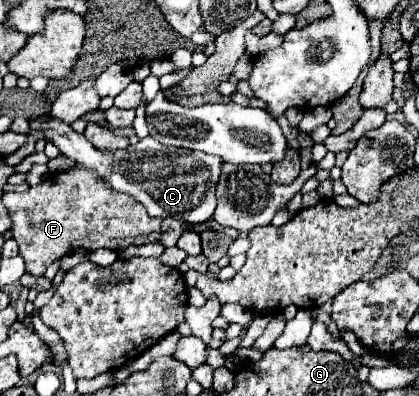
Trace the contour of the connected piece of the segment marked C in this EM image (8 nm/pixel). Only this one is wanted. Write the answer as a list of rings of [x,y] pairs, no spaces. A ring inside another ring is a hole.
[[[38,115],[32,117],[30,125],[36,131],[44,131],[46,137],[68,157],[72,159],[76,165],[92,171],[94,175],[98,175],[104,183],[110,185],[110,189],[118,191],[118,193],[126,193],[132,199],[136,199],[138,203],[142,203],[148,211],[150,217],[172,217],[172,219],[180,219],[180,221],[188,221],[188,223],[202,223],[212,219],[214,209],[216,209],[216,185],[222,173],[222,159],[216,155],[208,155],[202,151],[190,151],[190,149],[172,149],[172,147],[164,147],[160,143],[156,143],[152,137],[140,139],[134,145],[128,145],[126,149],[118,149],[118,151],[100,151],[96,149],[82,133],[72,131],[68,125],[60,125],[60,121],[50,121],[48,119],[48,129],[42,129]]]

